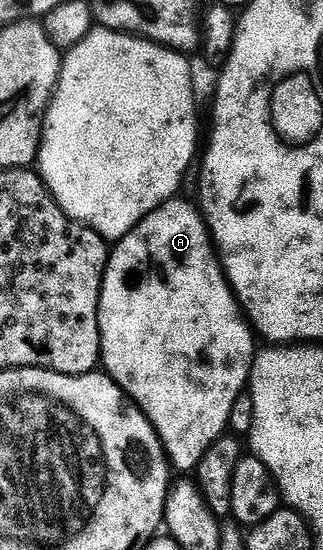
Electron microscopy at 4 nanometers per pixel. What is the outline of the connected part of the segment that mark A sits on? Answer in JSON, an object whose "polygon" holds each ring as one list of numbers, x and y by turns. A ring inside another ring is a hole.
{"polygon":[[176,198,167,200,160,208,153,210,122,240,110,249,107,269,103,275,103,289,99,299,99,333,101,334,101,364,109,373,111,379,118,382,119,387,131,397,132,400,142,401,143,391,147,388,147,380,151,383,151,392,155,401,149,407,149,419,159,439,163,441,163,448,167,451,167,459,174,471,179,474,191,474,196,471,205,458,205,454,217,442,220,436,228,431,231,423,231,411,227,408,227,292,231,284,227,274,223,271,221,257,211,238,211,229,208,228,203,213,194,203],[143,368,151,368,146,376]]}

